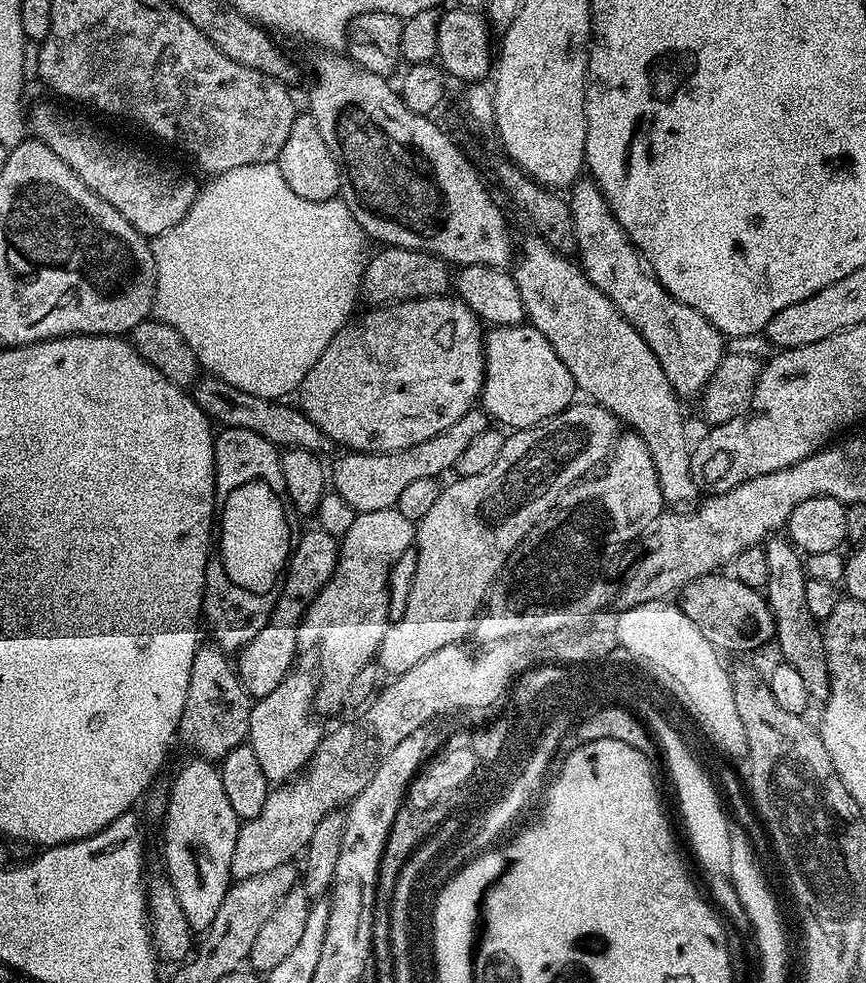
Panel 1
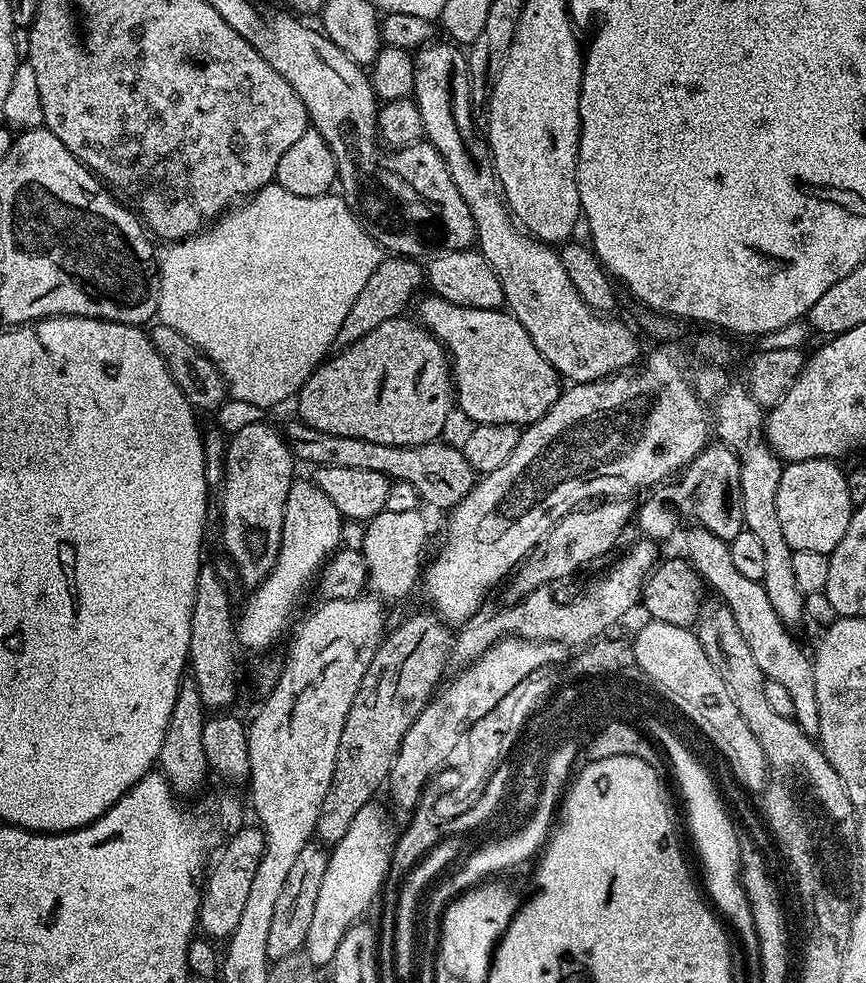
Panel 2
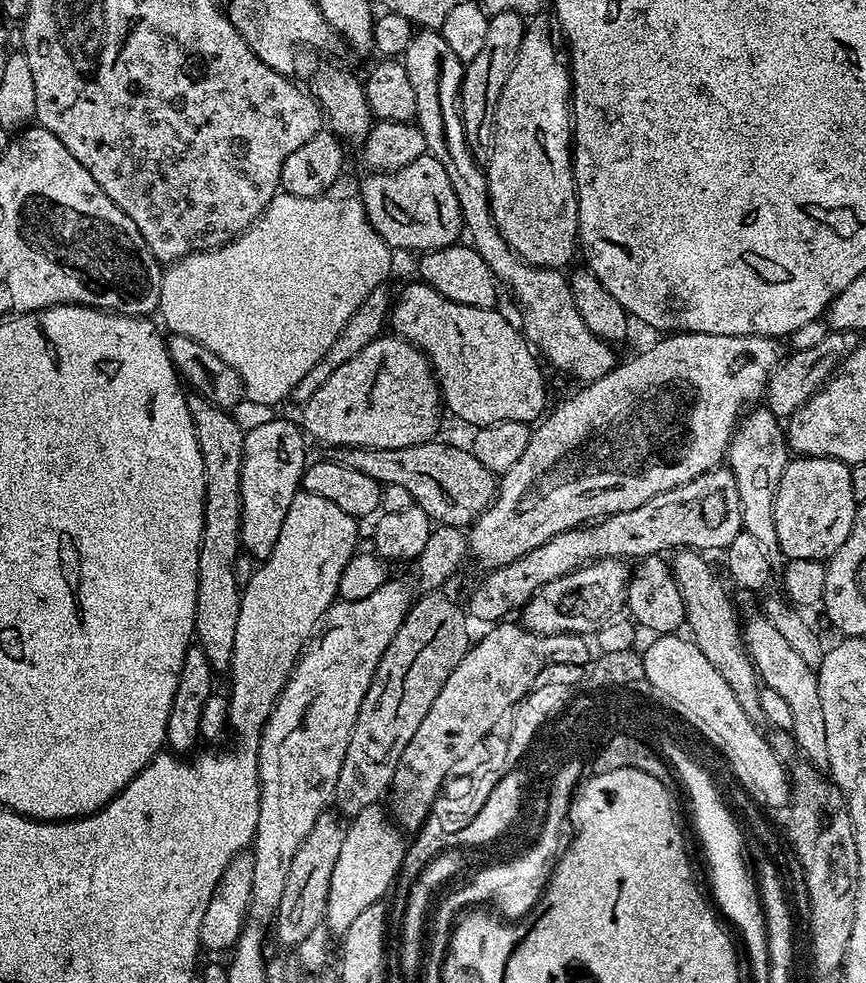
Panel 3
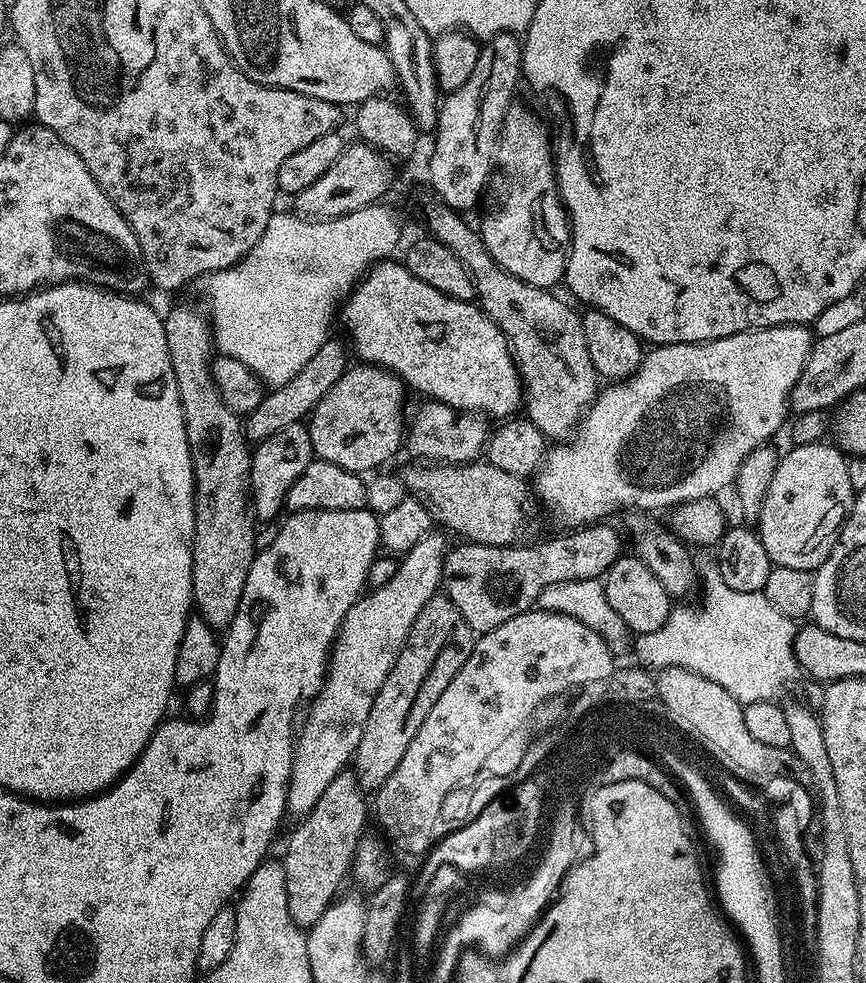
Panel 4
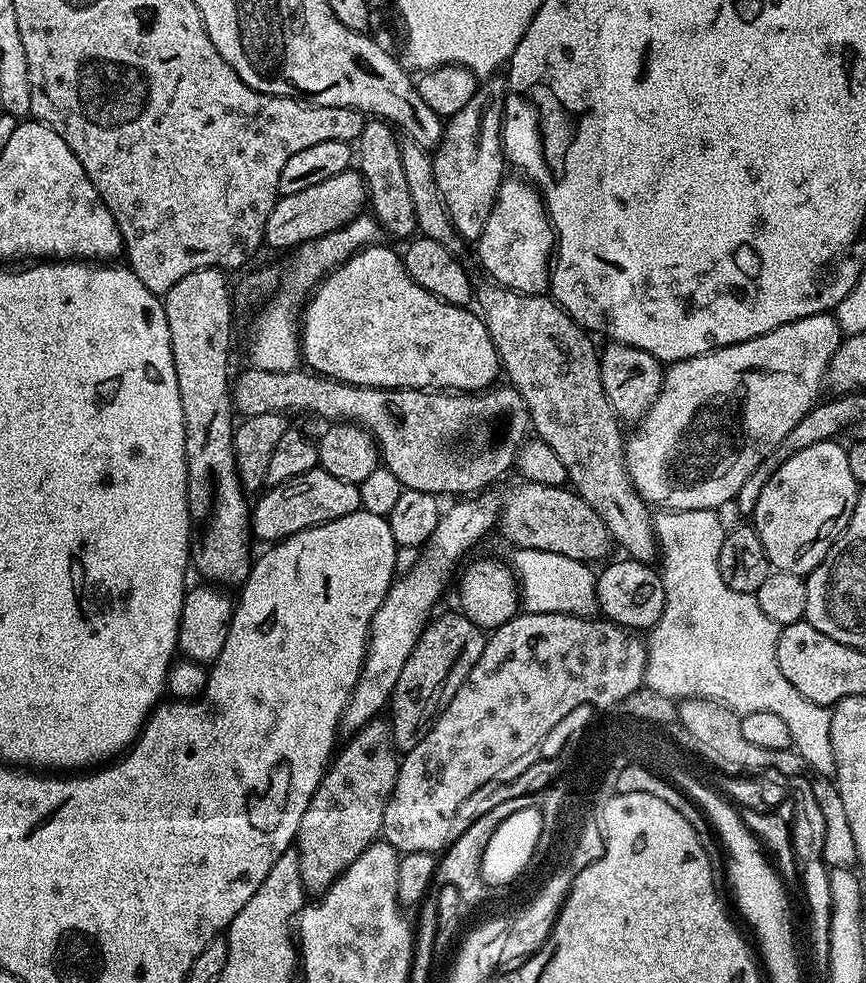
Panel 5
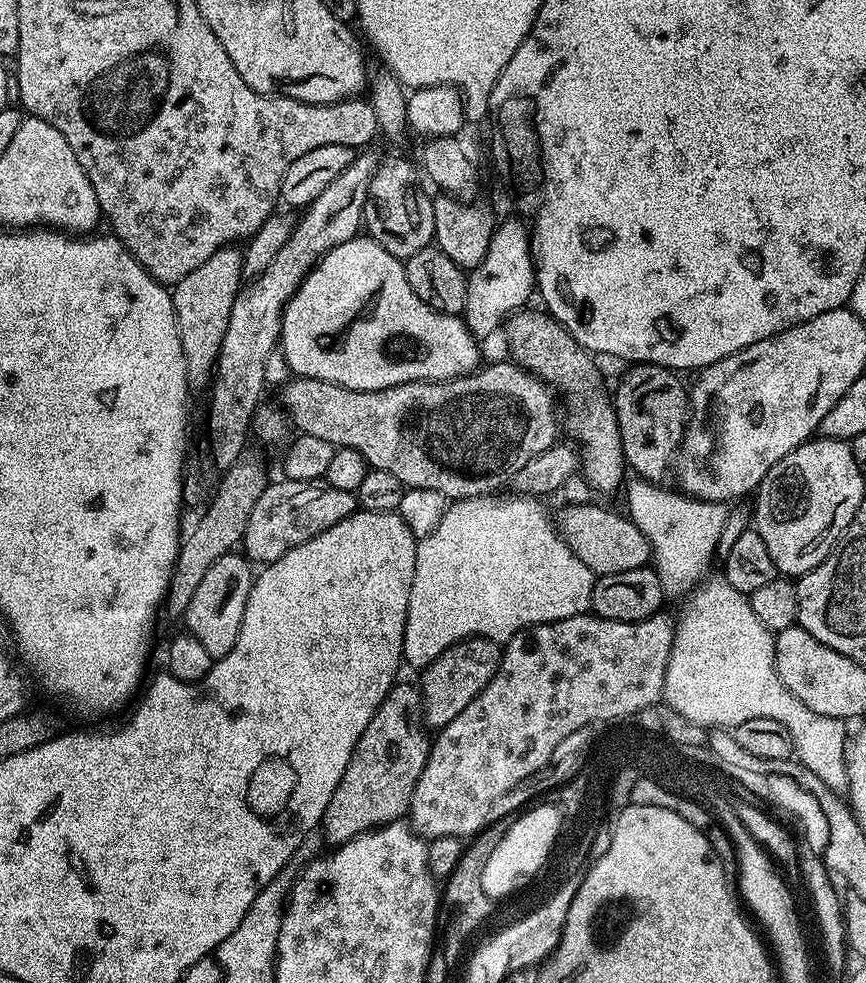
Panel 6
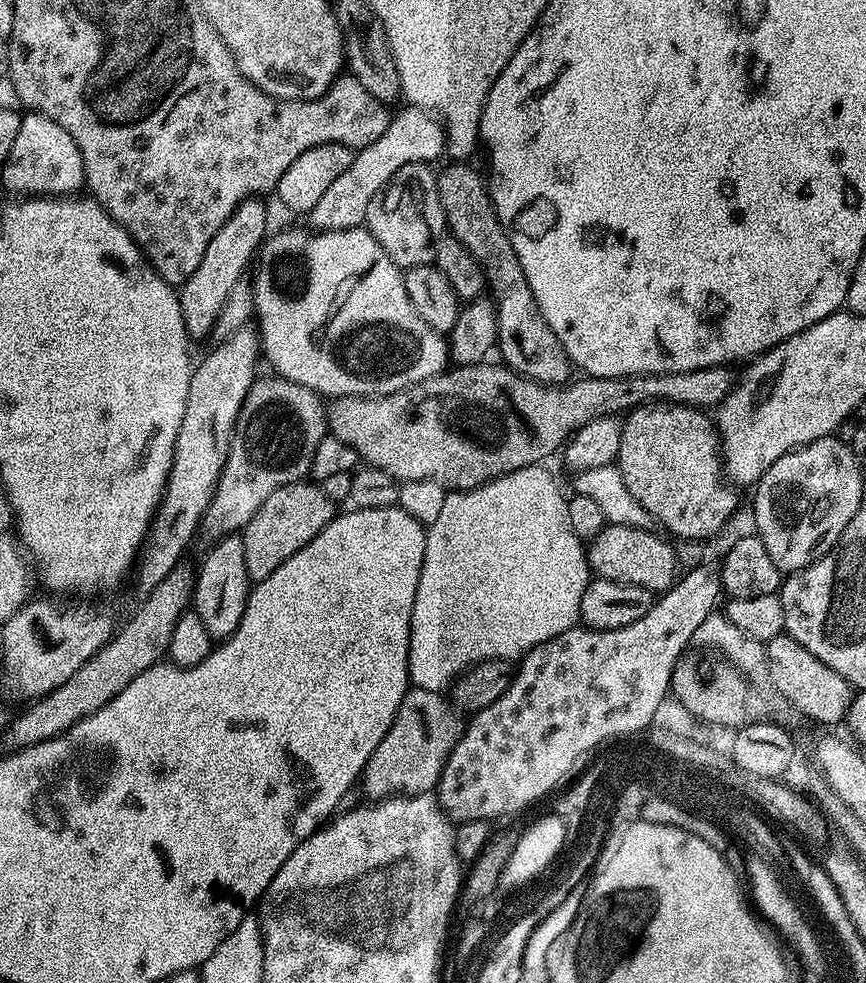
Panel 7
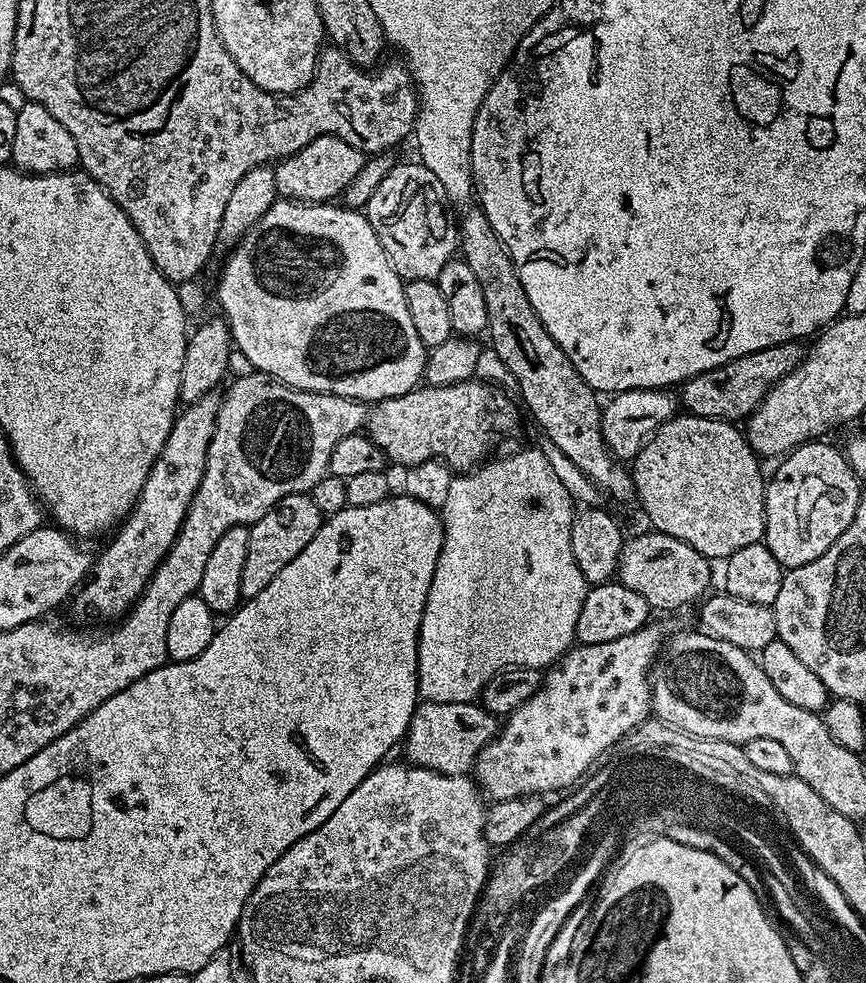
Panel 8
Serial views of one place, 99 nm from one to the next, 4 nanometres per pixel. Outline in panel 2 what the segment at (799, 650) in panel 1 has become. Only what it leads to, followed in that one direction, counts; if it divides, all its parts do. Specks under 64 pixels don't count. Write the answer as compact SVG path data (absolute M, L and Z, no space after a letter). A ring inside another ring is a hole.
M767 451L743 455L740 466L740 507L744 510L744 527L762 542L766 553L766 574L762 581L763 595L774 608L781 622L793 626L804 616L806 594L798 586L792 561L792 547L782 534L782 522L778 522L776 509L777 486L780 484L783 467L781 461ZM765 452L765 453L764 453Z

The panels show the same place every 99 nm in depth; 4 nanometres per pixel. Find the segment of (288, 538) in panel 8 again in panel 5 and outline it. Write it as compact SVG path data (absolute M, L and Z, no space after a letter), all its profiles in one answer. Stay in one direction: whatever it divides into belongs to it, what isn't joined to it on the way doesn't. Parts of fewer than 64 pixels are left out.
M323 466L314 467L281 484L271 485L259 493L258 499L260 501L257 504L255 501L250 512L250 527L257 541L279 542L311 528L313 524L325 524L334 518L346 518L346 514L361 511L359 484L334 478L334 474L330 474Z

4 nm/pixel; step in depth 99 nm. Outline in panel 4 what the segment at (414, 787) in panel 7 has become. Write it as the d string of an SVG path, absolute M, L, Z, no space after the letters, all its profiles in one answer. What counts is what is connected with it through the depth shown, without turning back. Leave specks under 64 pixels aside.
M345 770L339 772L326 786L322 798L318 798L316 807L299 821L300 824L292 832L288 840L288 849L282 855L282 863L286 870L286 906L290 906L290 918L299 928L311 929L312 925L326 914L326 910L337 899L336 891L344 880L344 875L353 871L353 859L361 837L365 835L364 823L370 820L370 804L364 801L365 789L360 787L355 771Z

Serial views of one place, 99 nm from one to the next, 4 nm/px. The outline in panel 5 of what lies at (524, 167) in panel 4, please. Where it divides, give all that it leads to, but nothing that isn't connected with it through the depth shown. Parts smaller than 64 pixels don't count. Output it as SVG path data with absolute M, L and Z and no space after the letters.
M505 178L500 184L486 230L475 245L480 264L488 271L489 281L523 292L526 296L547 293L550 288L550 265L558 241L552 231L552 221L545 201L529 181L523 178Z

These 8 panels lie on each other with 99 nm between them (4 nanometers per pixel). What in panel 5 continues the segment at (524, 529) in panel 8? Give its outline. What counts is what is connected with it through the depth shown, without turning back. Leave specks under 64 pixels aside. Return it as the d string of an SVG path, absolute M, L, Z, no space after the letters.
M516 548L513 553L510 563L518 577L523 611L561 612L589 618L597 615L597 573L591 572L588 569L591 567L585 561L530 548Z

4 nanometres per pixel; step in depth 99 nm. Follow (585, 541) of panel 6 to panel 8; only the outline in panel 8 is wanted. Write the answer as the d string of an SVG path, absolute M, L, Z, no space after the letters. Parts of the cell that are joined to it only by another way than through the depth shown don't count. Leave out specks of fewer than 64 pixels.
M647 531L633 540L632 537L625 539L616 567L619 583L642 594L652 610L661 608L664 612L672 612L675 608L686 607L687 604L695 605L709 591L707 588L712 580L713 565L702 554L698 554L694 546L686 546L686 542L678 538L670 538L670 534Z

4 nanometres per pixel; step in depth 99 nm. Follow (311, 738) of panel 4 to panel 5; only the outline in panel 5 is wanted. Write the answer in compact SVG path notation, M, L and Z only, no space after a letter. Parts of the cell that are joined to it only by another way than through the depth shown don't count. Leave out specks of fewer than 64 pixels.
M485 490L471 498L457 499L460 501L449 508L447 505L440 513L438 526L434 526L434 534L423 545L424 557L405 576L404 573L400 574L393 580L388 596L382 606L378 606L372 619L372 626L368 630L368 652L364 655L364 669L360 672L344 711L342 724L345 729L348 728L349 733L364 728L371 720L377 719L378 714L383 713L380 712L383 708L385 711L389 707L398 674L402 674L406 658L410 658L420 635L428 627L433 615L432 607L459 562L460 555L474 547L497 525L502 511L502 500L494 493L495 491Z

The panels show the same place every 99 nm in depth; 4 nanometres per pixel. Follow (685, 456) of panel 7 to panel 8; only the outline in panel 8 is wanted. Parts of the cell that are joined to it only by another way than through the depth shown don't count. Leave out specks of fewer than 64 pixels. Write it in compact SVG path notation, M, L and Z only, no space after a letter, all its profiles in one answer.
M677 414L672 419L658 429L649 440L646 446L642 446L642 450L636 455L635 460L631 461L630 471L632 473L632 481L636 487L634 493L635 499L640 499L640 508L648 515L648 520L653 529L662 534L670 534L670 538L678 538L682 542L686 542L686 546L694 546L694 550L698 550L698 554L702 554L709 562L727 561L728 557L734 555L738 550L742 550L742 546L750 546L758 544L764 538L764 519L766 518L766 510L764 509L764 490L766 487L766 476L760 473L761 457L752 449L748 442L748 437L743 431L740 432L735 423L726 420L711 420L710 418L702 418L691 414Z

